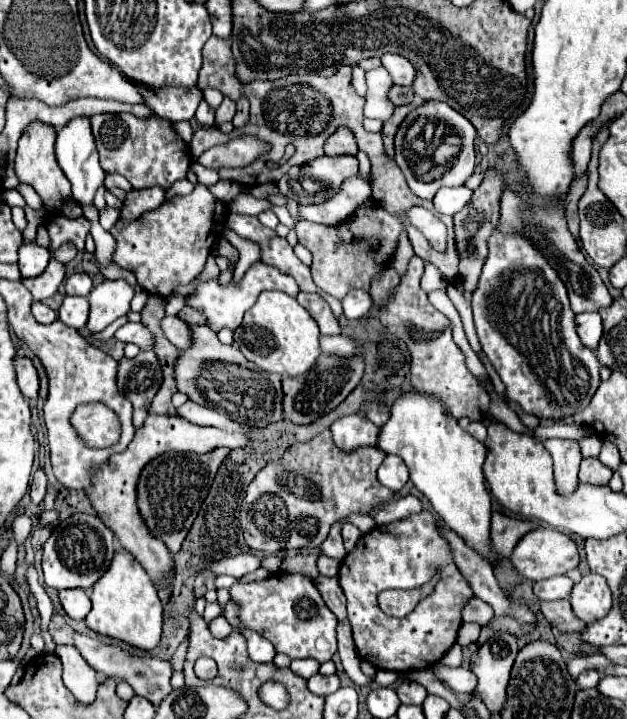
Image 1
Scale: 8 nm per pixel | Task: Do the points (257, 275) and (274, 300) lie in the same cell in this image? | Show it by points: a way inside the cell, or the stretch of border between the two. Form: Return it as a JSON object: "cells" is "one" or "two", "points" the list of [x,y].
{"cells":"two","points":[[234,331],[242,323],[243,315],[256,303],[258,296],[262,292],[281,290],[292,298],[296,297]]}

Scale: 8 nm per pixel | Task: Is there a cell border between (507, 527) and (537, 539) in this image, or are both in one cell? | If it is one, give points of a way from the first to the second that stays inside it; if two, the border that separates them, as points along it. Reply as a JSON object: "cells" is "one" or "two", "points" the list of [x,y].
{"cells":"two","points":[[508,559],[512,555],[516,544],[519,544],[519,541],[528,532],[538,528]]}

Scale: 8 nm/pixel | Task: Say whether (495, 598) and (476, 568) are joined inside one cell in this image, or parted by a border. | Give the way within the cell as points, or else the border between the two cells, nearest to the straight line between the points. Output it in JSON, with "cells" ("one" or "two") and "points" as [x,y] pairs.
{"cells":"one","points":[[496,592]]}

